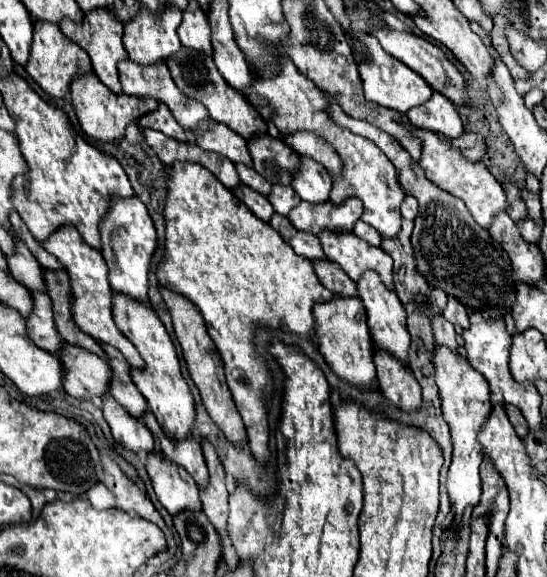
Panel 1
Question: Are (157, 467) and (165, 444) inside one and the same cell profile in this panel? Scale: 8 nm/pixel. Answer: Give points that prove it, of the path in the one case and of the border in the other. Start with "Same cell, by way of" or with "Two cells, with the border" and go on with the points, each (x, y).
Two cells, with the border (157, 450), (170, 463), (183, 467), (201, 490)

